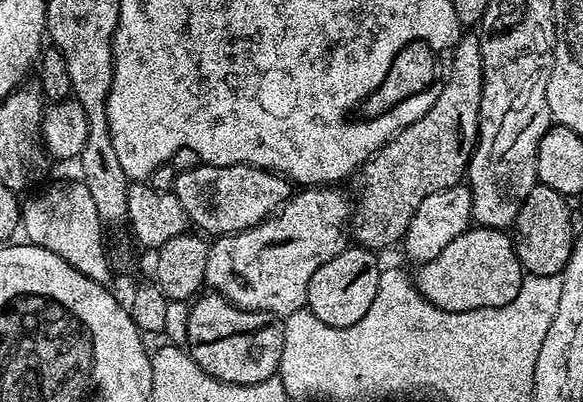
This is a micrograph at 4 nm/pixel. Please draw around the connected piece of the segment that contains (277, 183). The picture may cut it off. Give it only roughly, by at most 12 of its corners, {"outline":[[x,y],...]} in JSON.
{"outline":[[248,164],[174,177],[188,221],[218,238],[275,215],[293,188]]}

